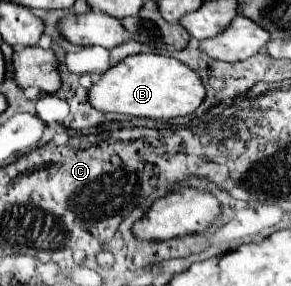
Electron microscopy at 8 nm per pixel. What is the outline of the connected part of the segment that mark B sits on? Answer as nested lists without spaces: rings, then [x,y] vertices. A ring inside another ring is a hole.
[[[130,55],[118,61],[114,67],[104,71],[100,79],[88,89],[88,101],[98,111],[112,111],[132,117],[148,117],[148,119],[172,119],[192,113],[204,99],[204,85],[200,85],[200,77],[196,77],[196,71],[188,69],[174,57],[166,55]]]

